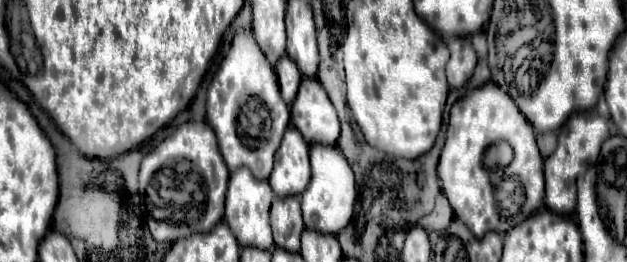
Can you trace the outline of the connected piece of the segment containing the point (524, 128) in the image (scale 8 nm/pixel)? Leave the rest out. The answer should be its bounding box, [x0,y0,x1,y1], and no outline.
[438,82,544,238]

